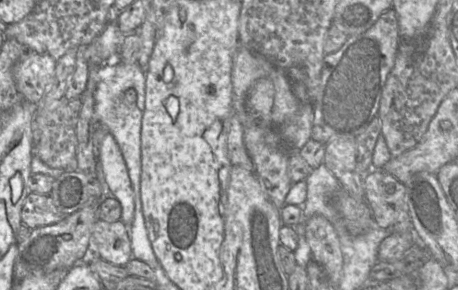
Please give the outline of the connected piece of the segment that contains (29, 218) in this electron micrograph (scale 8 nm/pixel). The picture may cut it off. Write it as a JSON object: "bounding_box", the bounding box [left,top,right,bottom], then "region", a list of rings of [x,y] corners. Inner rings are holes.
{"bounding_box":[21,192,68,229],"region":[[[30,192],[21,210],[21,222],[30,229],[56,224],[68,215],[61,213],[50,195]]]}

